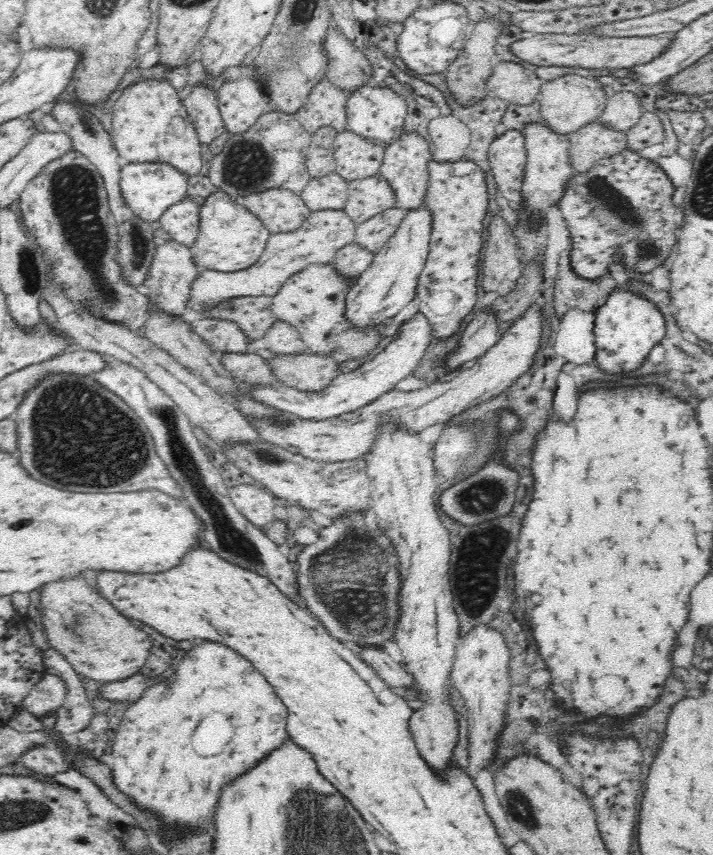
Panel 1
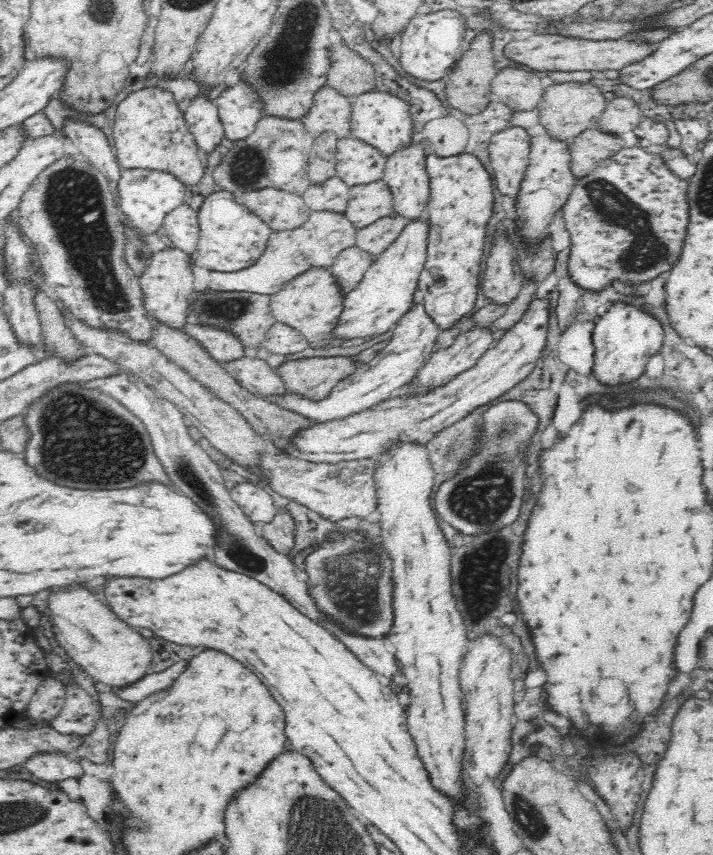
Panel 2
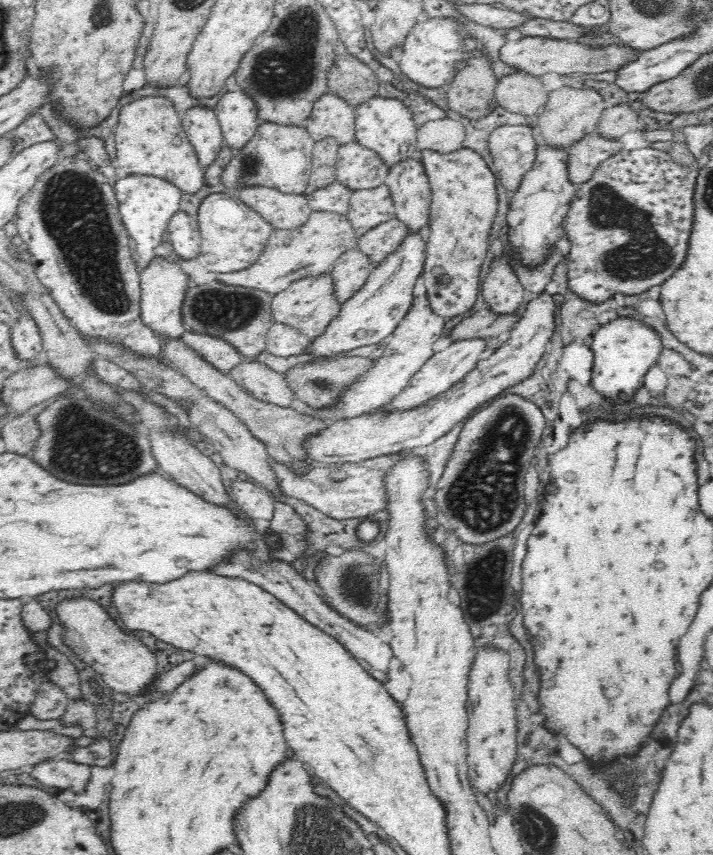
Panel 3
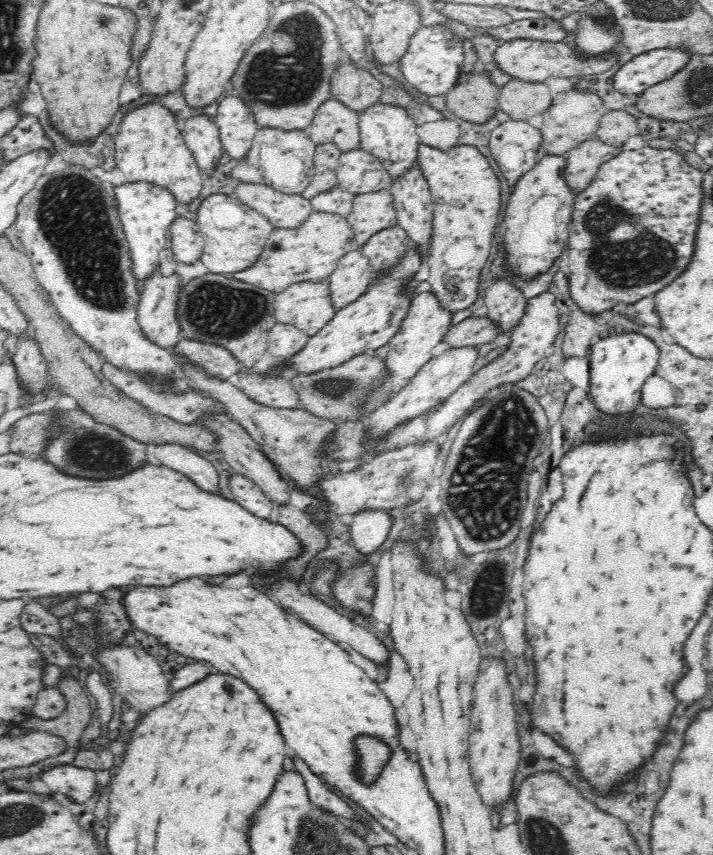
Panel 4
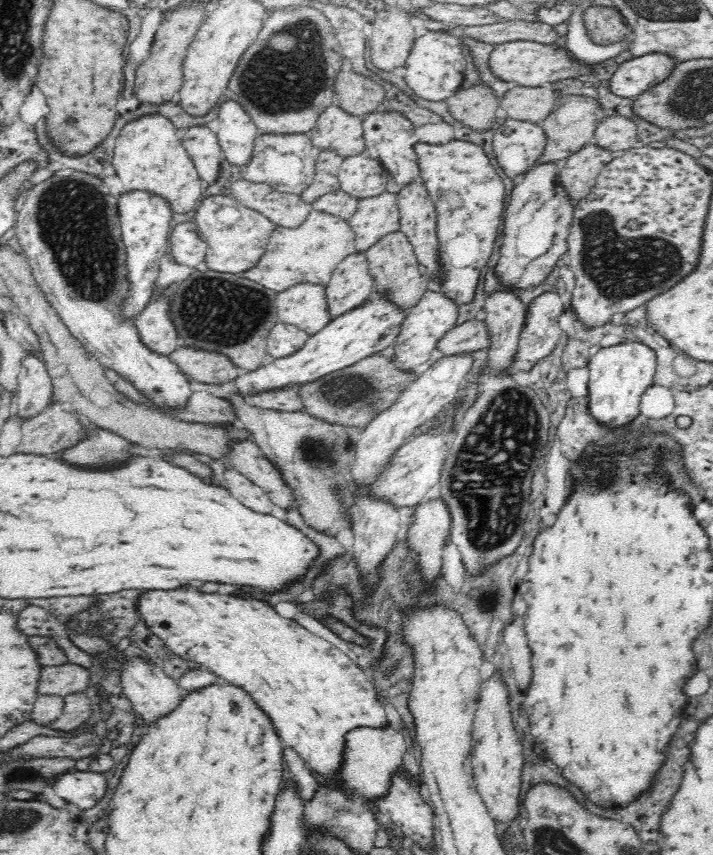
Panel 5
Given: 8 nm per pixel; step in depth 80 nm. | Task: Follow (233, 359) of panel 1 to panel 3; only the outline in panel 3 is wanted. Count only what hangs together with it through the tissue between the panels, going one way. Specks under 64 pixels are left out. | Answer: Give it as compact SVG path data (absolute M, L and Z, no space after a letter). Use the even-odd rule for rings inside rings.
M242 361L232 366L227 373L258 400L287 407L295 398L284 374L273 371L261 361Z

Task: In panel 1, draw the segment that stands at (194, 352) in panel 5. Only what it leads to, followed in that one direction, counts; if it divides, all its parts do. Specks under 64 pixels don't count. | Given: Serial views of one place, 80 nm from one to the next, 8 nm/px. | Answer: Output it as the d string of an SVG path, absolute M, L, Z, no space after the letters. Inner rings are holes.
M192 317L191 327L205 338L210 348L219 354L222 352L246 352L249 338L244 331L230 320L217 318Z

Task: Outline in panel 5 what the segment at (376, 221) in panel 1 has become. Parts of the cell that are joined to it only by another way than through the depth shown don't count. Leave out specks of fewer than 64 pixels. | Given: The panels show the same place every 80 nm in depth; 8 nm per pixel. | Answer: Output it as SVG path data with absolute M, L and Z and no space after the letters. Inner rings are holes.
M400 230L382 236L370 249L365 250L370 272L375 280L375 290L388 292L387 297L400 308L409 310L427 291L427 278L420 276L417 257L408 237Z

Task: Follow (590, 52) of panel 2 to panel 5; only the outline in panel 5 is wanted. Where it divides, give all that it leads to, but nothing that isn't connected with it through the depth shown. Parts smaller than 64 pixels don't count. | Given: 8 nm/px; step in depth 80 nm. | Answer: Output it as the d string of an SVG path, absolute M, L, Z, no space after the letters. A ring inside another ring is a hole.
M511 41L494 47L490 53L489 67L504 82L520 86L545 86L564 79L590 74L592 66L572 58L569 52L551 43L544 45L533 41Z

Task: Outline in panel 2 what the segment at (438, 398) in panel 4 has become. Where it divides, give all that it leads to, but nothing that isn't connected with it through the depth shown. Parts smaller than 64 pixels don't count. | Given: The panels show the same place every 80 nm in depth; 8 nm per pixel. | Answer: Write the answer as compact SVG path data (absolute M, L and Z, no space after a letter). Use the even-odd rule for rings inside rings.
M475 323L470 325L468 330L462 331L456 337L452 349L440 349L429 356L414 378L417 385L411 393L426 392L426 390L432 390L436 386L442 386L442 384L446 384L450 379L462 374L464 370L472 368L477 360L490 349L491 342L493 342L493 336L490 328Z

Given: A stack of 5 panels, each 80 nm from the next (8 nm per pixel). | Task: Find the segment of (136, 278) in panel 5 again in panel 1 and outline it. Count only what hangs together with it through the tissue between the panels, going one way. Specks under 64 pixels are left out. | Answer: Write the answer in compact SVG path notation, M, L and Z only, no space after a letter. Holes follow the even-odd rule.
M161 160L156 162L136 162L121 166L119 185L128 206L142 219L157 225L166 208L180 202L188 193L188 176L174 166Z

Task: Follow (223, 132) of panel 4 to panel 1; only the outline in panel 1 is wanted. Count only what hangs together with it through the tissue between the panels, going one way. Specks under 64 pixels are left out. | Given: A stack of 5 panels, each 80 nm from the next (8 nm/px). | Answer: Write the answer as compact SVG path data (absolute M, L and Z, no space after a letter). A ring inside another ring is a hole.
M240 66L240 70L240 78L224 82L216 92L225 130L231 134L246 132L258 116L272 110L268 106L268 94L262 92L252 66Z

